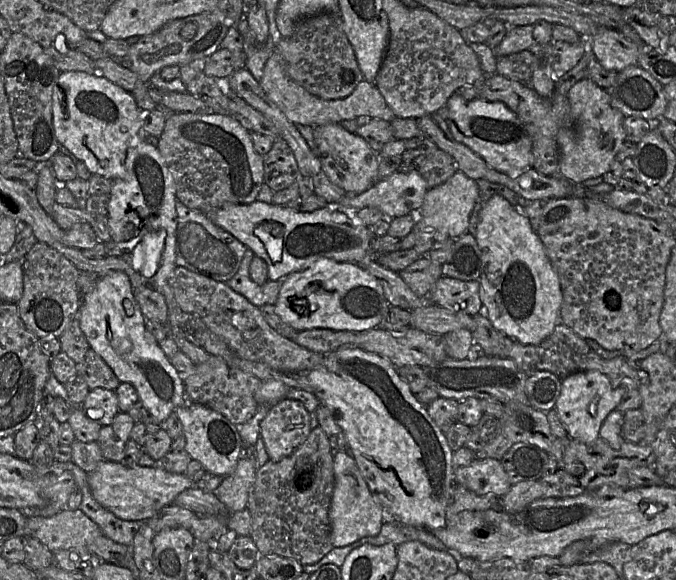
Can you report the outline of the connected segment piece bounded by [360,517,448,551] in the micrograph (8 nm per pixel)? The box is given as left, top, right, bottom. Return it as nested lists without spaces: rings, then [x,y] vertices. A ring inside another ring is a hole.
[[[388,517],[384,521],[380,533],[377,536],[367,536],[360,539],[360,546],[363,544],[381,546],[392,543],[398,547],[407,541],[419,541],[431,548],[448,551],[445,544],[432,531],[426,528],[403,525]]]

